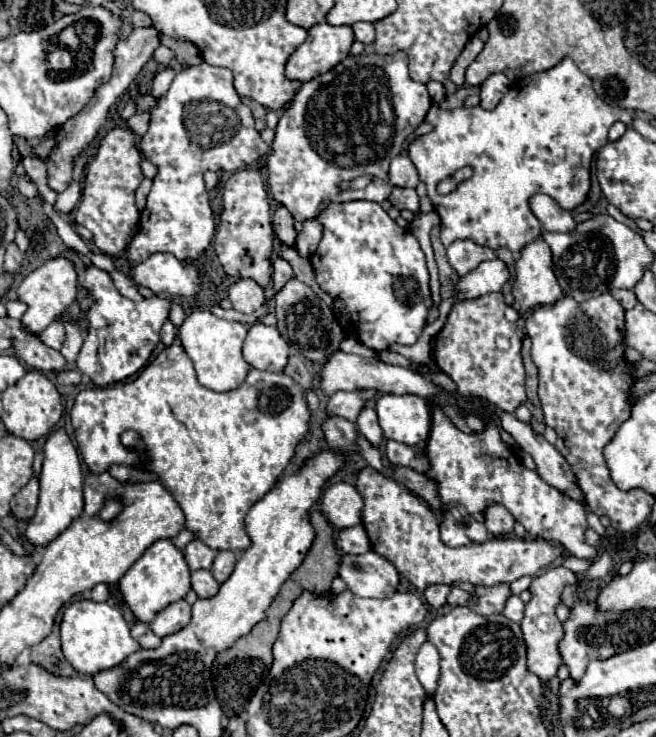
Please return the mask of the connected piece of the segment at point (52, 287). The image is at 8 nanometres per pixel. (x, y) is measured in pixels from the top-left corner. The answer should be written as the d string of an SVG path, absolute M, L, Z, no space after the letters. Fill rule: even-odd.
M53 258L49 262L45 262L43 266L39 266L37 270L33 270L17 288L19 298L29 306L29 310L23 314L21 322L33 332L33 334L41 334L53 320L57 320L77 298L77 272L75 272L75 264L69 258Z

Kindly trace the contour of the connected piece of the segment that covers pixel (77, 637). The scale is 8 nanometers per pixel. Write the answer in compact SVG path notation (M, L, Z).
M73 600L65 610L59 624L61 632L61 648L67 662L85 674L97 674L99 670L113 668L121 664L129 654L139 650L139 642L131 638L129 624L125 622L121 610L111 608L107 602L93 602L93 600Z

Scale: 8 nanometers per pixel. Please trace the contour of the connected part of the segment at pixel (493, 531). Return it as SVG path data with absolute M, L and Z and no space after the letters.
M493 504L487 508L485 512L485 526L489 530L489 534L493 538L497 536L507 536L507 534L513 534L513 526L515 526L515 520L513 516L507 512L507 508L499 506L499 504Z

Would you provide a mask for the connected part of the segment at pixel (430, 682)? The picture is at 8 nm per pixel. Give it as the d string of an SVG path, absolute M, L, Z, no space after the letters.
M423 644L417 654L415 666L417 666L419 682L425 686L429 694L435 694L437 678L439 678L439 652L433 646Z

